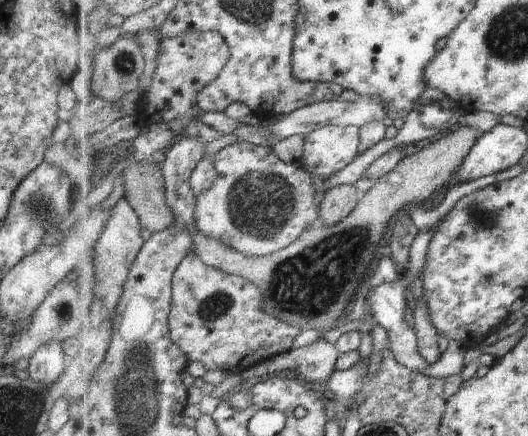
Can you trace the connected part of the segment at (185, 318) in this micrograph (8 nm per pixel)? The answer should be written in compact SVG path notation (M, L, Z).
M191 252L173 276L173 310L169 316L171 340L191 361L201 362L207 370L244 372L257 365L257 358L271 359L292 352L300 327L274 318L265 312L261 288L235 274L211 267Z

